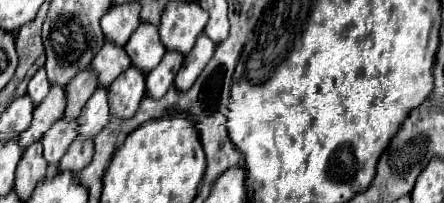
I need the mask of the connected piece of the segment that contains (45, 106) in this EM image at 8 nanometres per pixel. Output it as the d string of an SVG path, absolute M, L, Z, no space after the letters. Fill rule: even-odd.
M52 85L48 97L44 99L44 103L40 103L34 109L34 119L32 125L20 133L18 137L18 145L22 149L26 149L28 145L36 143L42 139L42 135L50 129L50 125L54 121L58 121L64 115L64 107L66 107L66 91L60 85Z

